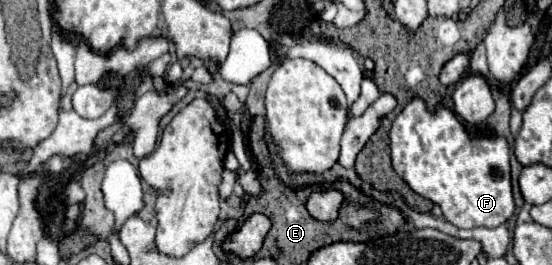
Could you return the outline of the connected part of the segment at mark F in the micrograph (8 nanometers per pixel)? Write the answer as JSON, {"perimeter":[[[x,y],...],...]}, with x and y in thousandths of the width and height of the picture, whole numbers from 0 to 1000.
{"perimeter":[[[746,377],[714,453],[707,558],[717,657],[736,679],[750,725],[793,770],[808,830],[822,853],[899,860],[928,823],[924,566],[913,521],[862,521],[844,498],[815,415],[793,408],[783,430],[764,377]]]}

